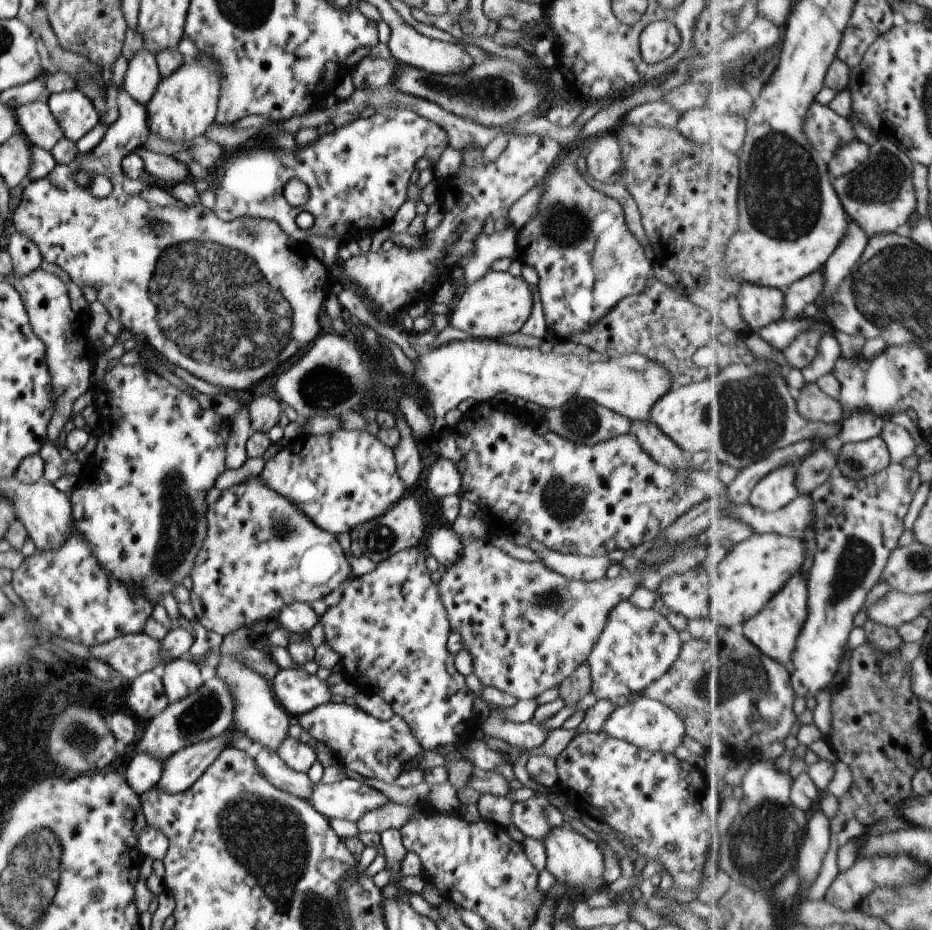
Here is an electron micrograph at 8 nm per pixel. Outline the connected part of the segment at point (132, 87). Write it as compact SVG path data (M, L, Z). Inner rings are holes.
M143 48L128 63L123 90L140 105L148 105L163 79L156 55Z

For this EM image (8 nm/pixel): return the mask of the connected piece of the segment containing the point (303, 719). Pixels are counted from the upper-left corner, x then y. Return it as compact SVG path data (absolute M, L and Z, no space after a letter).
M328 701L302 714L298 723L308 735L322 742L331 751L335 761L352 769L363 779L379 780L392 785L403 772L403 767L423 752L406 720L397 715L393 715L390 720L379 720L355 705Z

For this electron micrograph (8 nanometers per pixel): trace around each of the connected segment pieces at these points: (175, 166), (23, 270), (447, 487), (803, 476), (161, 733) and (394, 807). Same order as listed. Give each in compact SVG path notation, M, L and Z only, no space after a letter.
M140 146L139 156L145 165L145 170L156 180L166 180L166 182L187 182L192 180L192 175L187 164L175 159L172 155L156 154L149 152Z
M17 231L10 238L7 252L13 263L12 274L20 277L28 276L29 273L40 269L40 265L43 262L38 248Z
M440 456L428 472L427 488L437 498L444 499L449 495L457 495L461 490L461 485L461 473L457 464L451 459Z
M828 448L804 460L799 466L799 489L802 495L813 495L817 488L832 478L834 468L839 466L839 458Z
M215 674L215 678L202 684L197 692L179 702L170 703L164 712L151 718L139 741L137 752L166 762L183 749L228 733L233 727L233 717L234 704L231 691L221 677Z
M388 802L384 807L372 810L356 822L359 832L378 833L389 829L400 831L417 813L418 806L405 806Z

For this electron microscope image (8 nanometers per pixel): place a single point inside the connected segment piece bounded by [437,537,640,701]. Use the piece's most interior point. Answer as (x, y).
(527, 628)

